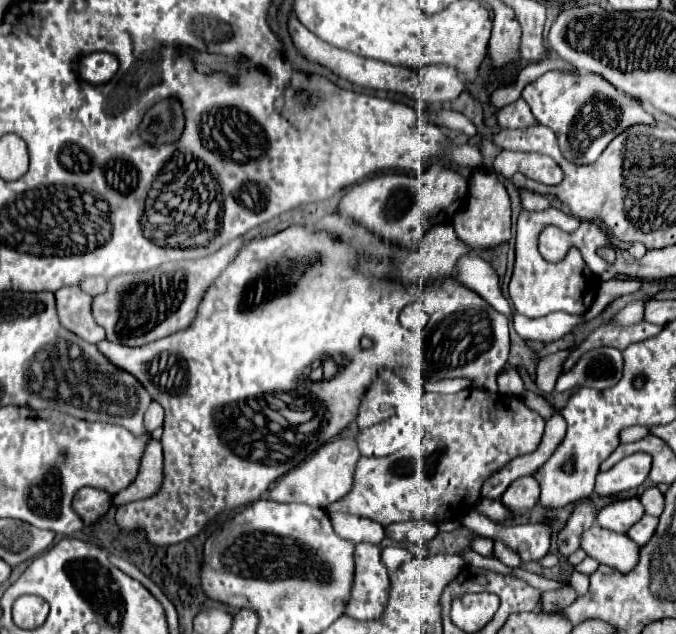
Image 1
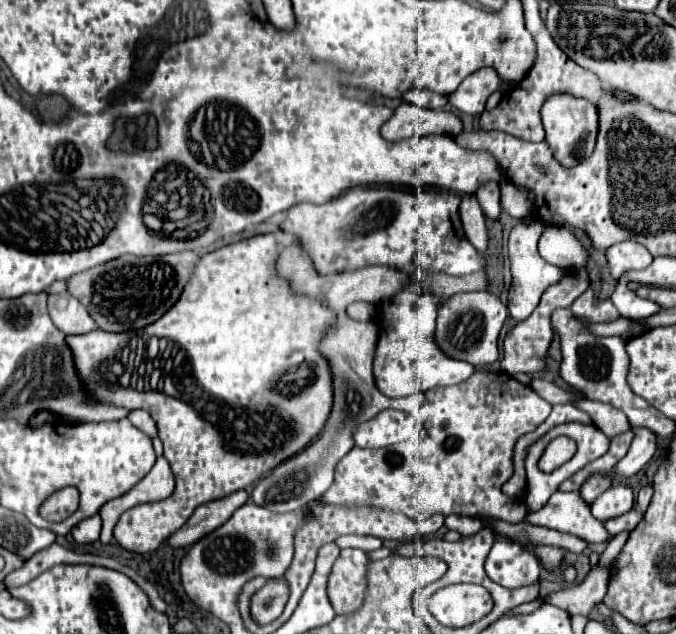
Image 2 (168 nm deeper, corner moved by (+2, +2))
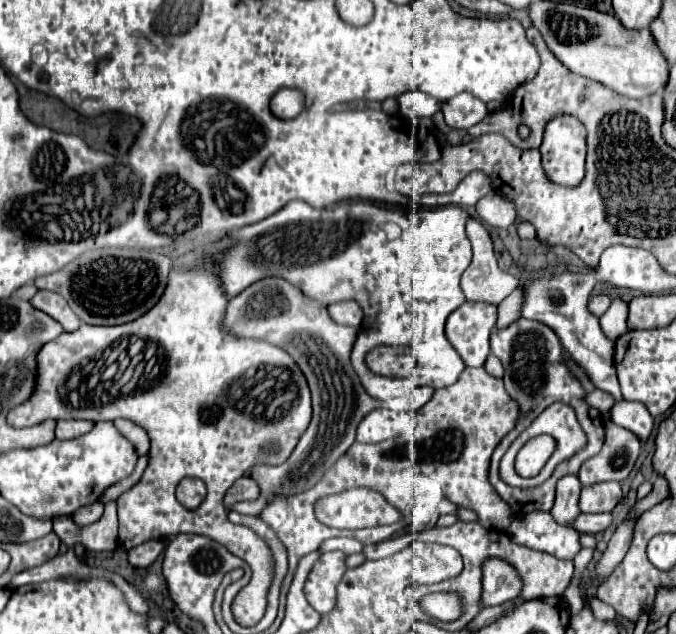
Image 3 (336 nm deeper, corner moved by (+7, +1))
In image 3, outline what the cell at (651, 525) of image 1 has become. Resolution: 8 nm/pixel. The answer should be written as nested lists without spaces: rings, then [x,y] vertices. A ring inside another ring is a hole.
[[[581,513],[575,521],[571,521],[571,527],[577,529],[579,533],[601,533],[609,527],[611,523],[611,513],[599,513],[599,515],[585,515]]]

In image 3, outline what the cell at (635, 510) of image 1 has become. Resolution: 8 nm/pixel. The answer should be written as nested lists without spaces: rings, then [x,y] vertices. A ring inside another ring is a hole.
[[[617,481],[595,483],[581,489],[579,509],[581,513],[609,513],[621,501],[621,487]]]

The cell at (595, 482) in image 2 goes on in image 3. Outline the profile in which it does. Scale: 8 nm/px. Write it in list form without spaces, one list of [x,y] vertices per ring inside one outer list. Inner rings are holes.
[[[607,419],[605,443],[601,451],[595,457],[587,459],[577,473],[581,485],[591,485],[601,481],[623,481],[635,467],[641,449],[643,443],[633,431],[619,427],[611,419]]]

